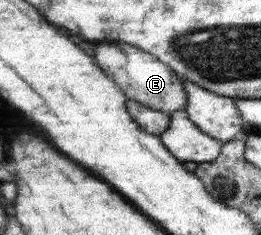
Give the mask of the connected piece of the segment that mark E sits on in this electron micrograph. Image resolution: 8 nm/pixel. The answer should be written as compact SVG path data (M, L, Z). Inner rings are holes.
M123 42L101 44L95 48L95 56L97 64L121 86L129 100L137 100L139 104L168 114L185 111L188 92L185 91L184 79L168 64L157 59L157 56Z

